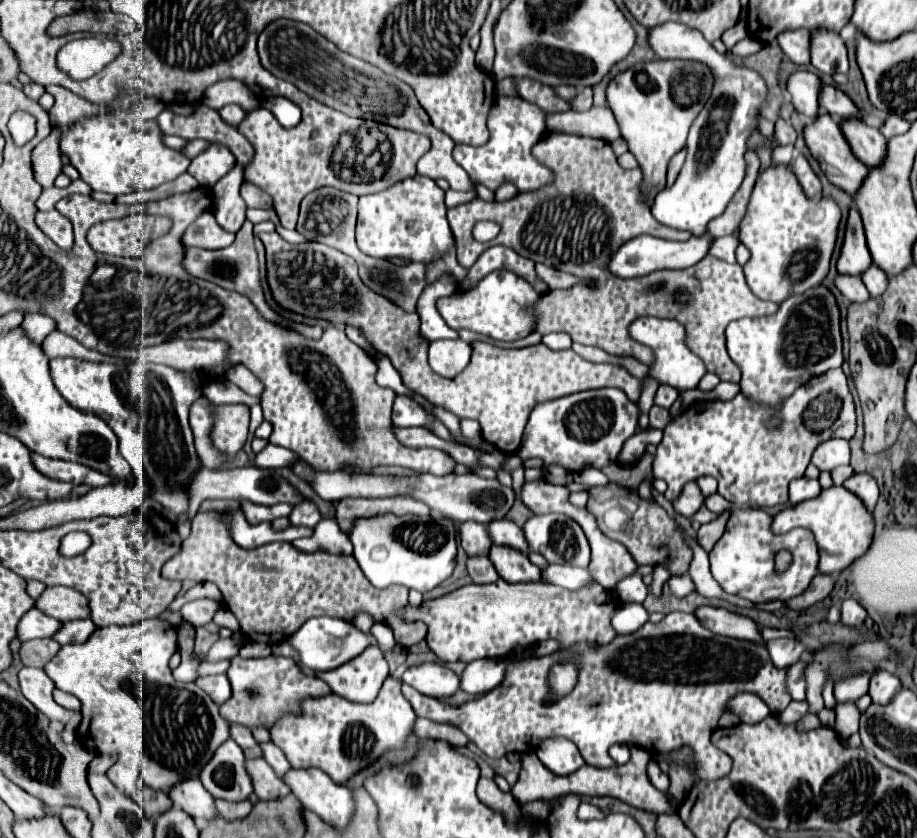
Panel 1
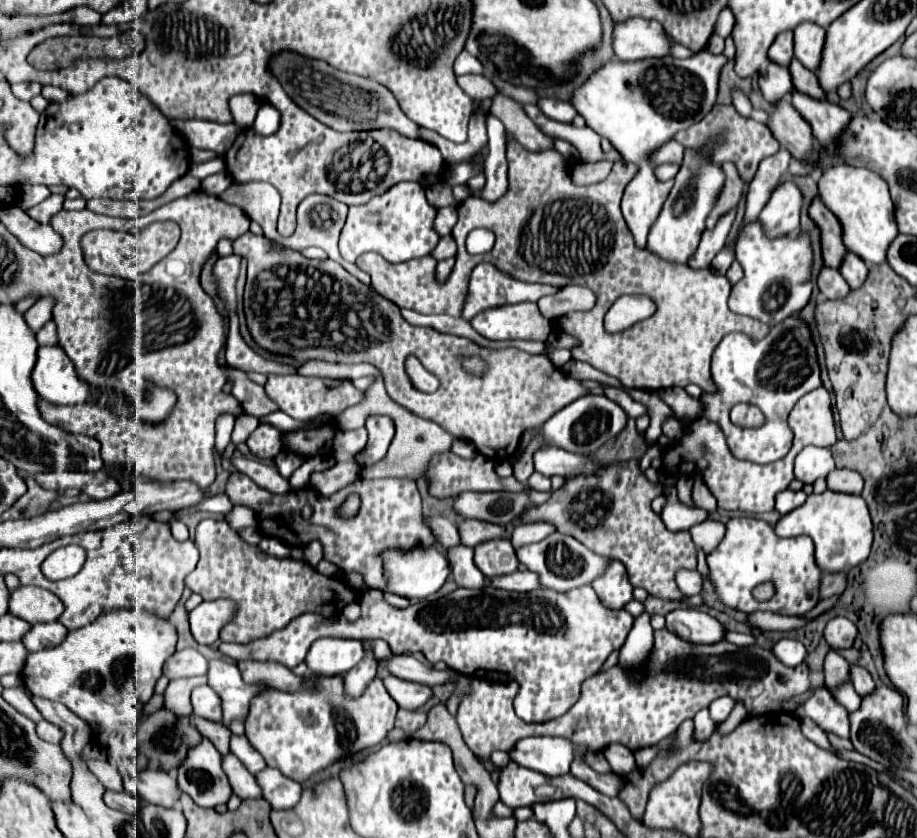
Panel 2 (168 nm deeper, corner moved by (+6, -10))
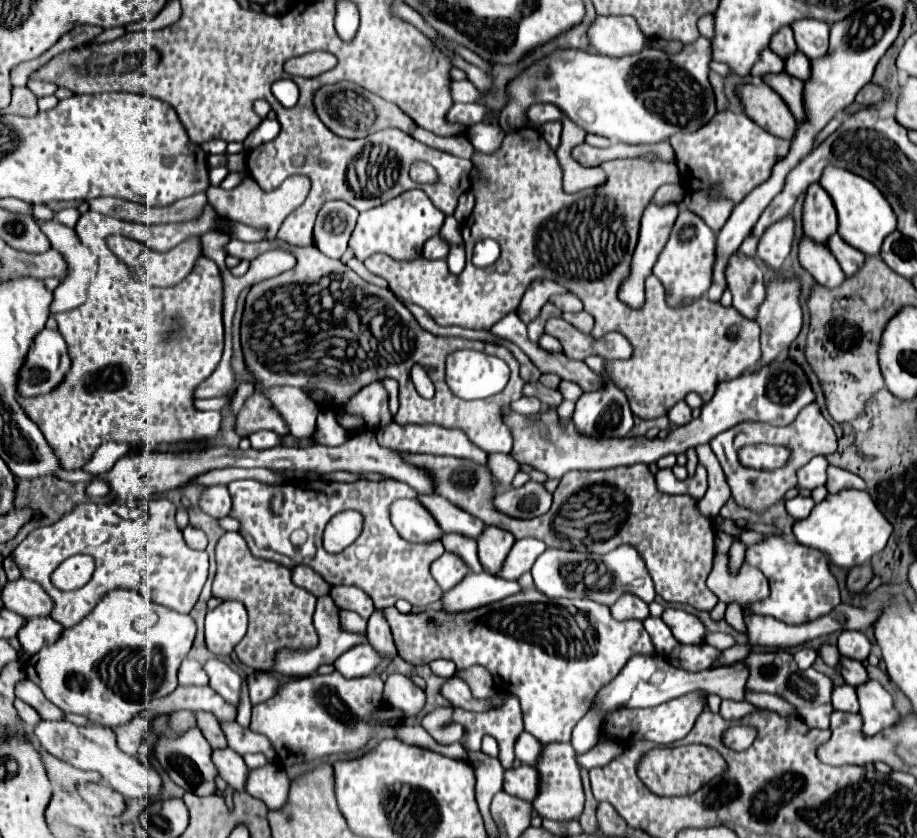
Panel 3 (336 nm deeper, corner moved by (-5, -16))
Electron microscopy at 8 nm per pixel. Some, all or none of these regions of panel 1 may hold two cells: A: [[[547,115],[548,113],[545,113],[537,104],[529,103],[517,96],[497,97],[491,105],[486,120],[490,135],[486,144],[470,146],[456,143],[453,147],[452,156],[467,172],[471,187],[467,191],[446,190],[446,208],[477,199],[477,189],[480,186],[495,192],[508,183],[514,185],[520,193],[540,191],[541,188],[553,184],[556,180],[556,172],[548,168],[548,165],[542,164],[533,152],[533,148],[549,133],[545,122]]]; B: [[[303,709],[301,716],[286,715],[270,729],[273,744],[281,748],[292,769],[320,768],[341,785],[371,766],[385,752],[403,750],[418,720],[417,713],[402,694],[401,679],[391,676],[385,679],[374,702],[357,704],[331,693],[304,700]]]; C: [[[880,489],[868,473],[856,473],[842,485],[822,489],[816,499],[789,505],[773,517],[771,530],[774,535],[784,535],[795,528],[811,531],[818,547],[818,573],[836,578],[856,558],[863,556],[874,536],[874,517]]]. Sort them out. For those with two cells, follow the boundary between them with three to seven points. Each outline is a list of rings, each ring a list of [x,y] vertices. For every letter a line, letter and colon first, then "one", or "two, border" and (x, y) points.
A: one
B: one
C: two, border (841, 485), (849, 489), (871, 515)

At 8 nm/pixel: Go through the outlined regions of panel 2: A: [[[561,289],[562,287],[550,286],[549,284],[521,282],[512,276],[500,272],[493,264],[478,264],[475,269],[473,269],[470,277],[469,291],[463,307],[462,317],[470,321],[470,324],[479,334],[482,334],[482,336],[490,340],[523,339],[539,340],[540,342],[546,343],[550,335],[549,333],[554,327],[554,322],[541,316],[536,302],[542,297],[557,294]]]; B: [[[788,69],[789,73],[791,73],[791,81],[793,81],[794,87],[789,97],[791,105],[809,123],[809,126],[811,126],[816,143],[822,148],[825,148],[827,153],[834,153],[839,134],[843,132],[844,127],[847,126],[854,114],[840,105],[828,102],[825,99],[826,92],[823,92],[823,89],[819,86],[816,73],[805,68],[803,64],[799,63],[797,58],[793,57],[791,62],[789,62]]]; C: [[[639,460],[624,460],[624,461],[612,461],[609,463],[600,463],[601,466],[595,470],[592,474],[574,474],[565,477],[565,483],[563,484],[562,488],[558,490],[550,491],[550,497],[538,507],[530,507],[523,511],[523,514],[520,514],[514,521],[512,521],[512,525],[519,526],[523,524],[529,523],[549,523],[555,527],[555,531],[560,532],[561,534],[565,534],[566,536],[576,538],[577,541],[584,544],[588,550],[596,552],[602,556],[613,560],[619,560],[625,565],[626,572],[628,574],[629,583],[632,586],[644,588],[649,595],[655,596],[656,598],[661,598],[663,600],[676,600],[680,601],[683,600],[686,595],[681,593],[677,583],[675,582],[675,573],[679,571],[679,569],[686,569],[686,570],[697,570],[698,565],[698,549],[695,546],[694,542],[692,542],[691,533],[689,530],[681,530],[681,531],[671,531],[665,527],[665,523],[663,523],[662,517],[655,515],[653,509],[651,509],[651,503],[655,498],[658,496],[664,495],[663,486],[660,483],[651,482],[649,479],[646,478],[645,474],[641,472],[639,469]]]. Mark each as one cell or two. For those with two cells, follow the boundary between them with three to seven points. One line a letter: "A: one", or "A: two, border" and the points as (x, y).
A: two, border (535, 303), (526, 300), (505, 304), (481, 311), (469, 320)
B: two, border (794, 89), (798, 88), (808, 95), (825, 99)
C: one

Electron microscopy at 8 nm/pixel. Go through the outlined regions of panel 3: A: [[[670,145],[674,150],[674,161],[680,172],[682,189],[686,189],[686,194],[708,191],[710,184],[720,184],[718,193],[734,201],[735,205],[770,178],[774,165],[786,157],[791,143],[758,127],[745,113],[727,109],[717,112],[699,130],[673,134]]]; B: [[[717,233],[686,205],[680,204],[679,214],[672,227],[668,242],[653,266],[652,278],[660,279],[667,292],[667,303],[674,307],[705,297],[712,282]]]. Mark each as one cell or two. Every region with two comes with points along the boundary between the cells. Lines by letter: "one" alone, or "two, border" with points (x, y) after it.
A: one
B: one

